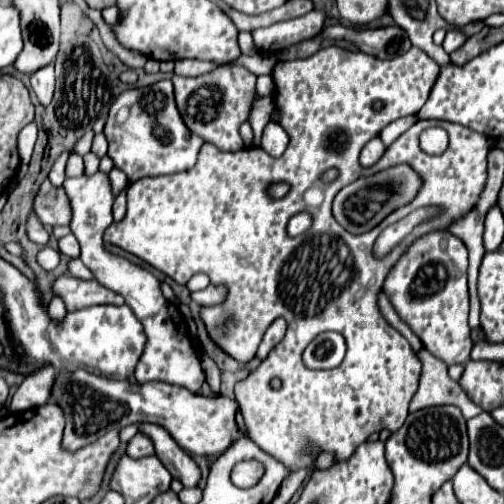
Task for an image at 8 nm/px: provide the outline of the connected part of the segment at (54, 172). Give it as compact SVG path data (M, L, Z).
M69 152L61 154L61 156L57 158L57 162L53 164L53 168L51 168L49 180L51 180L51 184L55 184L55 186L63 186L63 180L65 180L65 162L67 162L67 156L69 156Z

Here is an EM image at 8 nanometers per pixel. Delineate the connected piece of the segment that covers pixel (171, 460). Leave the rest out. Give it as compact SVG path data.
M141 424L139 432L143 432L145 436L149 436L153 440L157 458L167 466L167 470L171 472L173 478L181 480L187 488L197 486L197 482L201 478L197 464L185 450L181 450L175 444L175 440L171 438L171 434L165 428L159 428L157 424Z

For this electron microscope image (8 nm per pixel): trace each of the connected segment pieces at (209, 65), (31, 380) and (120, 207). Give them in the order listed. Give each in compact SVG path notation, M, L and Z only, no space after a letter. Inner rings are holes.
M177 60L175 62L175 74L179 76L199 76L199 74L207 74L211 70L215 70L221 64L215 62L205 62L205 60Z
M43 368L23 380L23 384L17 388L17 392L11 398L9 408L13 412L31 410L47 404L51 400L51 384L55 382L55 370Z
M129 184L115 196L115 202L113 202L113 218L115 220L121 220L125 216L125 194L127 194L127 188L129 188Z

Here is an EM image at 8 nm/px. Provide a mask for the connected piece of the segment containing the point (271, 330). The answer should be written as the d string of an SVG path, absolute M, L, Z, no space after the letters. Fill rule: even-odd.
M277 318L277 320L267 328L267 332L265 332L265 336L263 336L263 342L261 342L259 350L257 350L257 356L259 356L261 360L269 354L269 350L271 350L273 346L277 346L277 344L283 340L285 330L287 330L287 322L285 322L283 318Z

